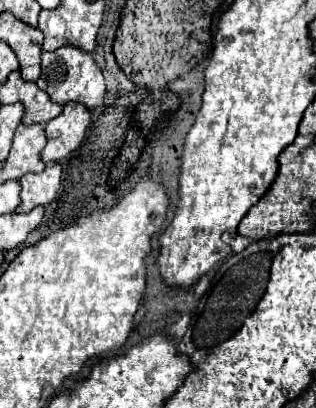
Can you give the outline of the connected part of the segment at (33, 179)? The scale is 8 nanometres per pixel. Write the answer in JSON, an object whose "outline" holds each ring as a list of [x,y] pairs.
{"outline":[[[48,164],[42,172],[22,176],[20,180],[22,204],[18,206],[18,212],[30,212],[36,206],[50,204],[56,198],[60,180],[62,180],[60,164]]]}

